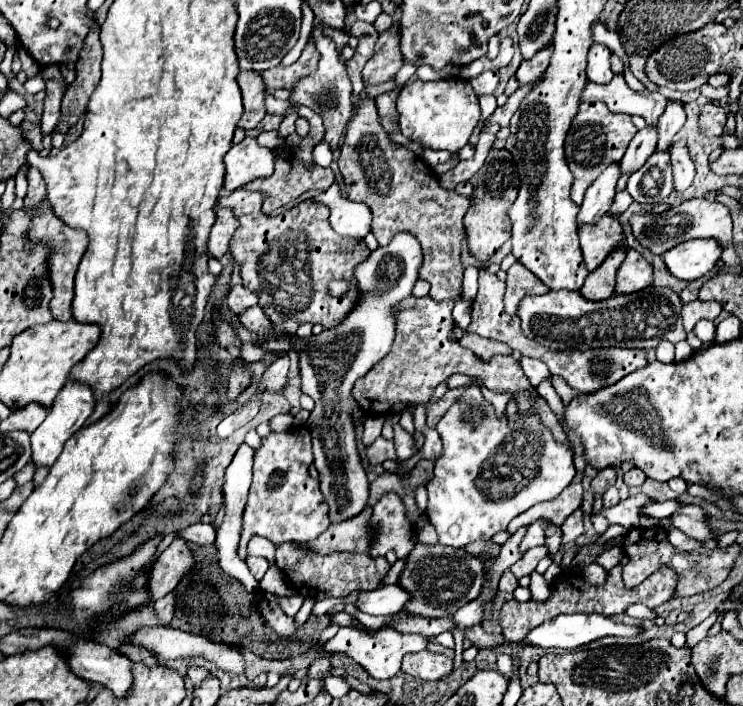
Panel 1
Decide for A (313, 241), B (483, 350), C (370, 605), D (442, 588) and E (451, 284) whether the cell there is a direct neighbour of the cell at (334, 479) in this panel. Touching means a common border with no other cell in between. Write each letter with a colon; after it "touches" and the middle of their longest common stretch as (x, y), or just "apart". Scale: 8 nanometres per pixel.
A: touches (359, 291)
B: apart
C: apart
D: apart
E: touches (415, 239)

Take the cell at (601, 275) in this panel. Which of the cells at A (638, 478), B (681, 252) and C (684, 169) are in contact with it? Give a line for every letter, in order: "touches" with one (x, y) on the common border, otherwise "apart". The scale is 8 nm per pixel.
A: apart
B: apart
C: apart

